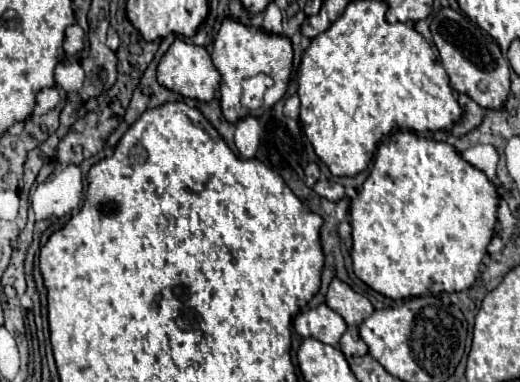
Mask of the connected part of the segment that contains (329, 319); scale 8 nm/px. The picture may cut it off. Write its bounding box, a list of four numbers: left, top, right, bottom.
[294,303,346,347]

